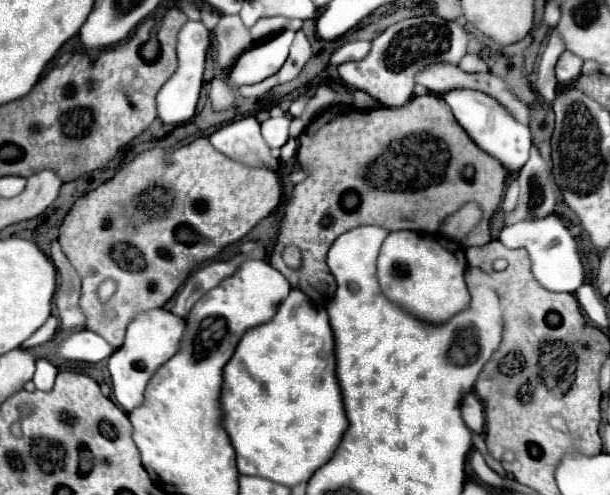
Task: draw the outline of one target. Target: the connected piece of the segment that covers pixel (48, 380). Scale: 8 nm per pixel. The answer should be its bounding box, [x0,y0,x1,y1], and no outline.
[34,358,56,390]

